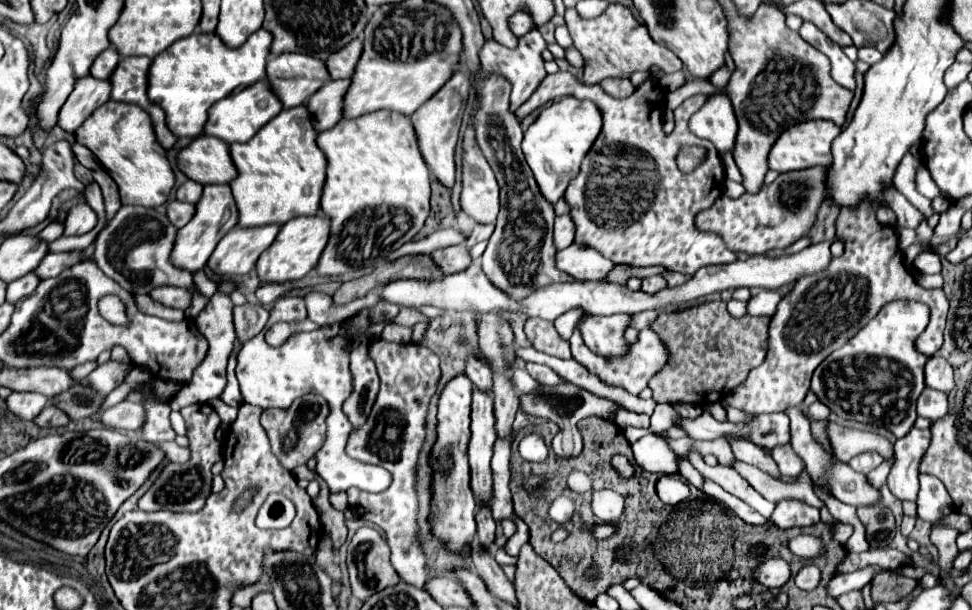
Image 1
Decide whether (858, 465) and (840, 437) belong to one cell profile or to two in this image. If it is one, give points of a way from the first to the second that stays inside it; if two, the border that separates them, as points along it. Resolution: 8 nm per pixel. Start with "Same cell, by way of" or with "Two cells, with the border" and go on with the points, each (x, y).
Two cells, with the border (848, 463), (852, 458), (855, 458), (856, 456), (863, 454), (864, 452), (871, 451), (880, 454), (880, 456), (883, 456), (885, 461)

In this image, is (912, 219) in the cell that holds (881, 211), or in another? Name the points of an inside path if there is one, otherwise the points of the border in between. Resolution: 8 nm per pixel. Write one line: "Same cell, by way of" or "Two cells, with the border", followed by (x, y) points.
Two cells, with the border (888, 207), (890, 207), (895, 212), (898, 228)

